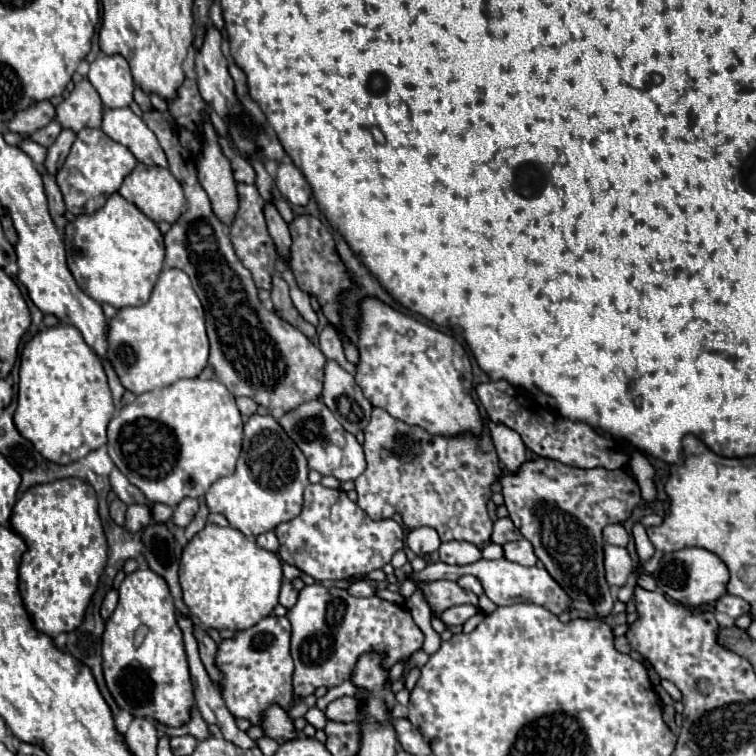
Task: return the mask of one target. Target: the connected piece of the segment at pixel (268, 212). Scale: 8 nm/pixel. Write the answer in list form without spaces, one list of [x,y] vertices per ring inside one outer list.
[[[266,201],[264,205],[264,215],[266,215],[266,223],[268,223],[268,231],[276,243],[276,249],[284,255],[284,259],[288,259],[288,247],[290,247],[290,231],[286,221],[282,219],[282,215],[278,213],[278,209],[274,207],[272,201]]]

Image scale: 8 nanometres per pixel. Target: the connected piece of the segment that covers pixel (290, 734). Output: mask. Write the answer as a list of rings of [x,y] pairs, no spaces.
[[[272,703],[272,705],[268,705],[262,711],[262,715],[260,715],[260,727],[262,727],[264,735],[270,737],[270,739],[274,739],[274,741],[280,741],[280,739],[290,741],[290,739],[298,737],[298,731],[294,727],[292,717],[278,703]]]

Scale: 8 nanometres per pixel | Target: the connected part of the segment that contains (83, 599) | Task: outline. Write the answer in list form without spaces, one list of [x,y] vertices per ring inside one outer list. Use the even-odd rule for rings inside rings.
[[[74,477],[60,479],[54,483],[34,485],[14,505],[10,525],[24,539],[28,547],[26,553],[22,555],[18,581],[20,581],[20,595],[22,595],[24,607],[34,627],[52,639],[60,633],[72,633],[84,619],[86,607],[98,587],[98,581],[106,567],[106,557],[108,557],[108,545],[106,545],[104,529],[98,517],[96,491],[92,489],[90,483],[82,479],[74,479]]]

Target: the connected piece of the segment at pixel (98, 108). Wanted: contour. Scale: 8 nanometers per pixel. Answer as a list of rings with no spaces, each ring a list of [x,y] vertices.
[[[86,79],[76,83],[74,91],[64,99],[62,105],[56,107],[56,119],[60,121],[60,125],[74,133],[86,127],[98,129],[102,125],[102,115],[102,101]]]

